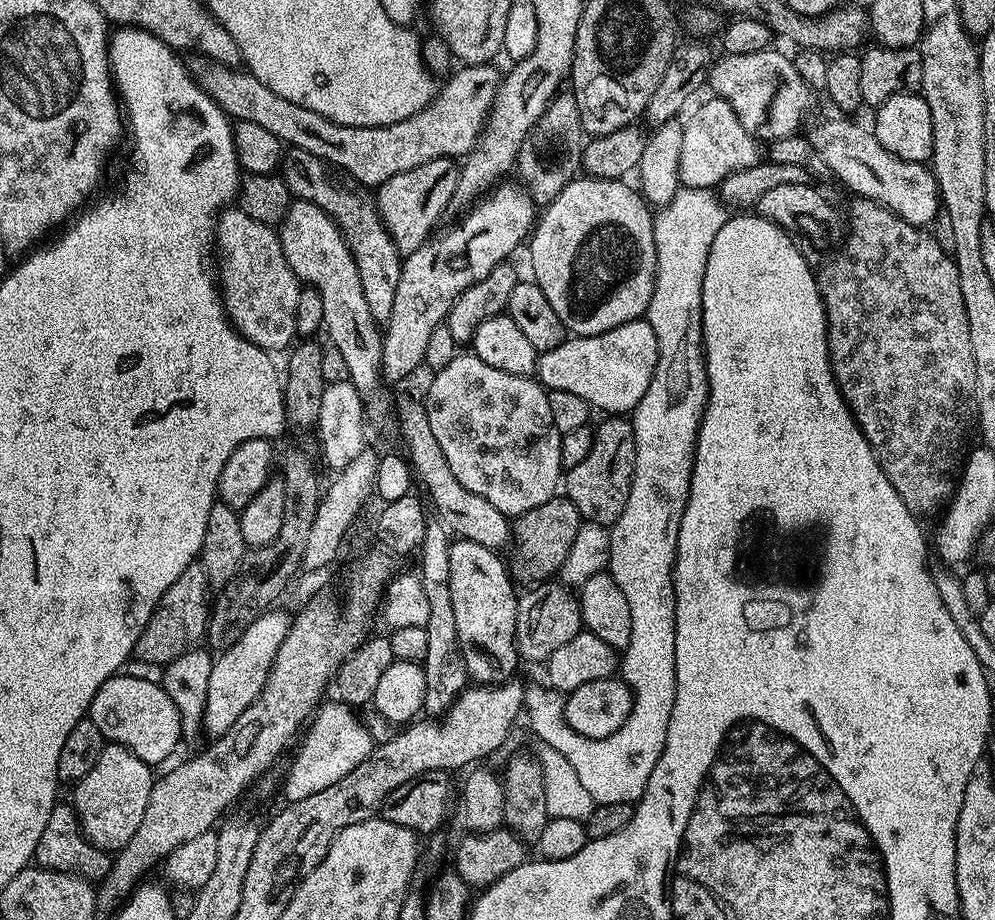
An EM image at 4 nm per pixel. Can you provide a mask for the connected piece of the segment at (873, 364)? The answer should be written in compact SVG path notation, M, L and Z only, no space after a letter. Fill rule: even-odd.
M857 199L852 208L852 233L833 264L818 268L820 297L824 303L824 313L828 323L828 361L832 367L832 379L840 387L856 425L862 430L866 442L872 448L880 469L890 478L890 486L898 490L898 498L906 502L912 515L924 518L935 508L943 509L956 490L958 477L964 467L968 444L968 431L973 431L976 416L976 371L974 370L974 349L970 346L970 326L966 322L966 306L962 302L962 290L958 286L956 262L949 252L938 246L935 235L924 228L915 228L910 222L892 215L880 207L875 200Z

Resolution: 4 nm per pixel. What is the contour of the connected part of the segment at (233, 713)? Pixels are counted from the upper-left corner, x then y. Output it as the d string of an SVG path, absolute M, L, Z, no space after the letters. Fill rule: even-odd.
M276 611L263 612L246 630L246 634L242 634L242 638L234 642L234 646L230 646L213 659L206 686L206 706L202 721L203 731L209 732L209 737L226 734L226 730L230 730L234 722L238 722L238 714L242 714L242 710L246 710L246 706L250 706L266 686L268 675L272 672L272 663L290 625L289 614Z

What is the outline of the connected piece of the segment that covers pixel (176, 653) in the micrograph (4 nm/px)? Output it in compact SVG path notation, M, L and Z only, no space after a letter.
M194 562L178 574L178 582L162 594L150 622L146 622L146 630L136 643L135 659L142 662L158 663L167 666L182 654L197 647L205 639L208 631L208 618L210 615L210 585L206 578L206 570L199 562Z

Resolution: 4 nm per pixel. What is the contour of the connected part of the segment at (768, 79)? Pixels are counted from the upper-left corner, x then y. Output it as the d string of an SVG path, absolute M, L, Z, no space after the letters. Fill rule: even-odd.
M769 46L754 54L721 55L721 60L719 57L706 72L707 87L712 87L711 95L730 102L734 114L738 114L738 122L742 122L753 136L765 136L768 142L797 135L801 131L800 123L812 108L814 96L813 89L802 82L795 63L774 49Z

